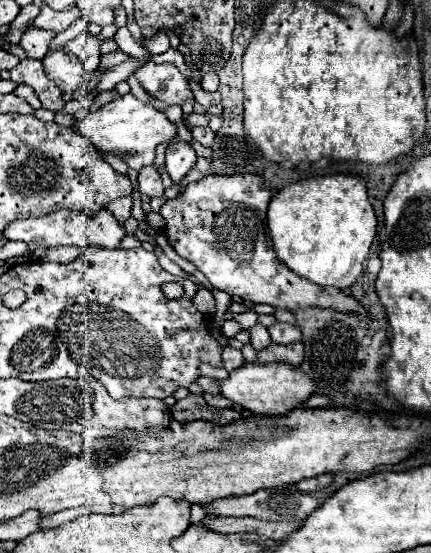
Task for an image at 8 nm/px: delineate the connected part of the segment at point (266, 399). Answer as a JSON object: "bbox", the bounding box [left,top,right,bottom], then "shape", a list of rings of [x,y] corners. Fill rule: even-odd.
{"bbox":[221,362,317,416],"shape":[[[245,362],[239,370],[231,372],[227,380],[221,382],[221,394],[231,402],[251,410],[257,416],[285,416],[289,410],[301,406],[317,390],[311,376],[301,368],[289,368],[289,364],[257,364]]]}

